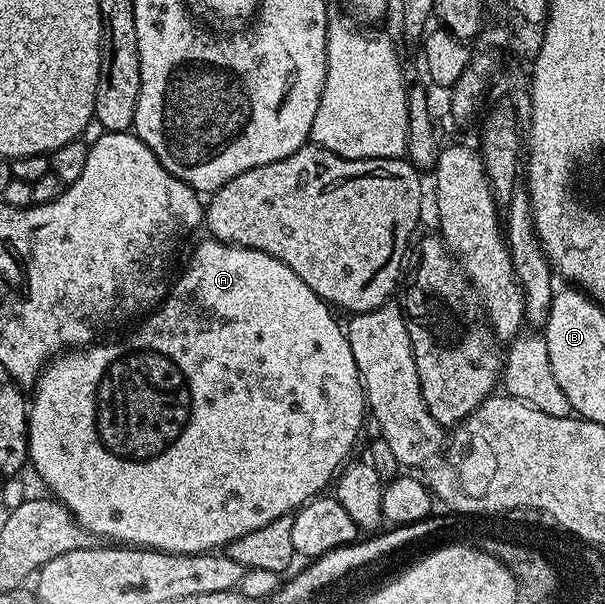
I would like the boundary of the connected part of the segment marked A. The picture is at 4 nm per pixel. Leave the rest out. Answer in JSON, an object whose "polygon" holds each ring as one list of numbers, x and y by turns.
{"polygon":[[206,237,206,240,191,253,190,260,187,261,186,268,182,271,182,276,175,283,173,280,172,286,167,290,166,297,162,300,160,306,151,311,145,321,139,322,137,324,139,327,127,339,122,339,119,343,95,342,85,349,71,350,69,352,70,359,55,358,38,376,36,386,32,391,34,399,32,395,29,400,29,466,32,469,34,467,35,473,42,478,43,485,50,490,47,492,71,511,80,526,90,530,91,533,103,540,113,541,118,545,133,545,156,551,171,551,181,555,198,555,201,551,214,553,219,549,225,549,230,542,236,541,237,538,244,537,245,534,252,533,253,530,260,529,261,526,276,521,278,517,297,512,303,503,309,503,319,493,325,492,331,480,339,474,343,464,351,458,350,450,353,449,354,442,357,441,358,434,362,431,362,418,367,418,368,408,366,406,366,393,362,389,362,378,358,376,356,361,352,357,350,343,346,340,346,332,343,324,341,322,338,324,334,320,333,313,335,314,331,304,320,298,308,285,304,285,304,281,300,281,300,277,296,273,292,273,292,269,288,269,288,265,284,265,284,261,280,261,263,251,248,249,247,247,233,247,230,243,222,243,219,239]]}

